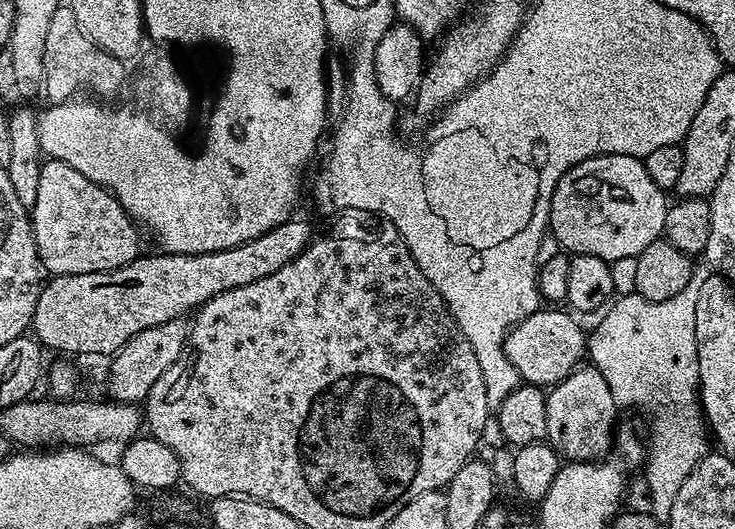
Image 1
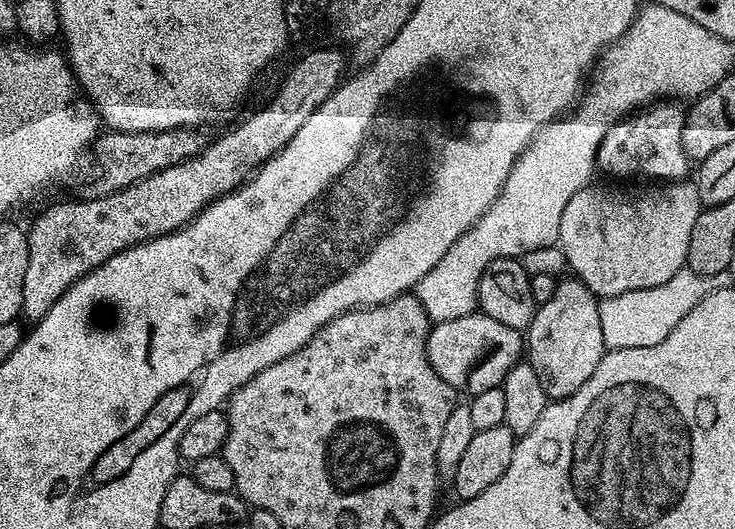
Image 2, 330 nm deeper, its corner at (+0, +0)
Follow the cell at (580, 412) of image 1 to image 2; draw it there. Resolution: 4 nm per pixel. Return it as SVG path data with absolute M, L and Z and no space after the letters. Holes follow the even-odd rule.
M577 278L561 279L550 302L539 305L526 329L526 360L531 364L549 401L564 400L602 362L606 351L600 321L600 300Z

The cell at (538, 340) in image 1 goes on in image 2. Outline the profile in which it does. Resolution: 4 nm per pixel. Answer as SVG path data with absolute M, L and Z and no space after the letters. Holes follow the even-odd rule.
M479 310L466 314L466 318L432 324L428 334L428 357L434 370L457 393L468 392L469 397L501 387L514 366L521 363L525 352L526 340L521 329L494 322L494 318Z

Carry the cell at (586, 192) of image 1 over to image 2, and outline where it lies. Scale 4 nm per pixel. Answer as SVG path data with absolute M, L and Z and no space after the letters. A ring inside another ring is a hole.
M677 178L661 183L661 188L603 188L595 184L578 190L578 194L566 202L566 210L562 210L558 239L565 258L572 266L573 277L583 282L597 298L603 298L662 286L662 282L670 282L674 274L685 271L690 234L702 210L698 190L691 179Z

